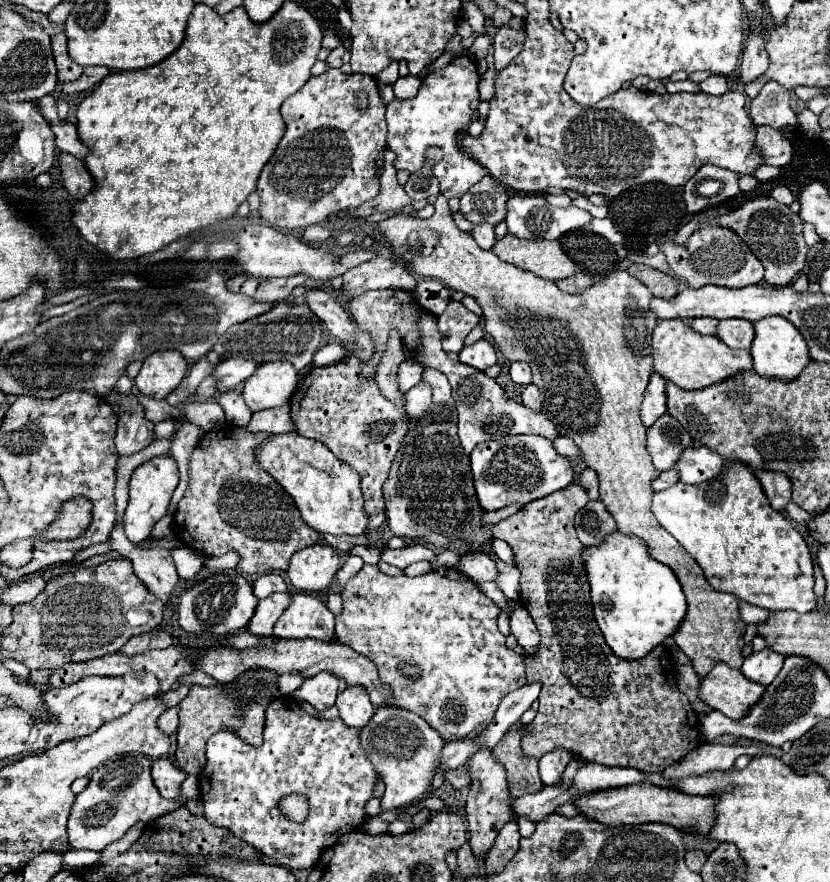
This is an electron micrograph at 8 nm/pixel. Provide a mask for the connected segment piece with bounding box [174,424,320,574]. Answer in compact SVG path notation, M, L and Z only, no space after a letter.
M232 424L206 434L190 456L188 490L174 516L174 530L180 540L206 556L236 550L242 558L238 564L242 574L286 570L294 552L320 538L302 520L292 496L254 462L254 448L266 438L268 434L244 434Z

